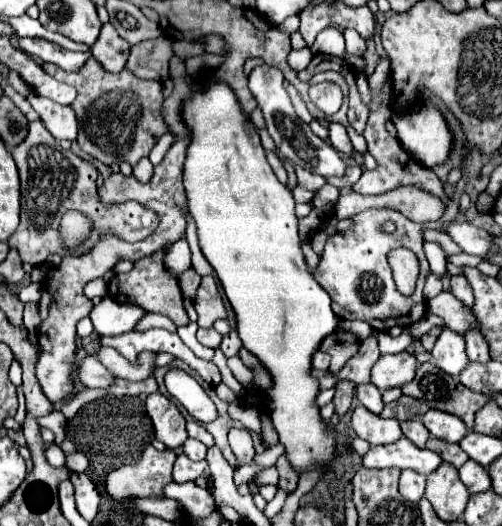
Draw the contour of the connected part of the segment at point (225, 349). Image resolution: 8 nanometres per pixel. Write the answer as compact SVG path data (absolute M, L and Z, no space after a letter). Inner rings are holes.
M234 329L222 339L220 349L222 349L222 353L224 353L226 357L234 357L234 355L238 355L238 351L242 349L242 341L240 341L240 337L238 337L238 333L236 333Z

